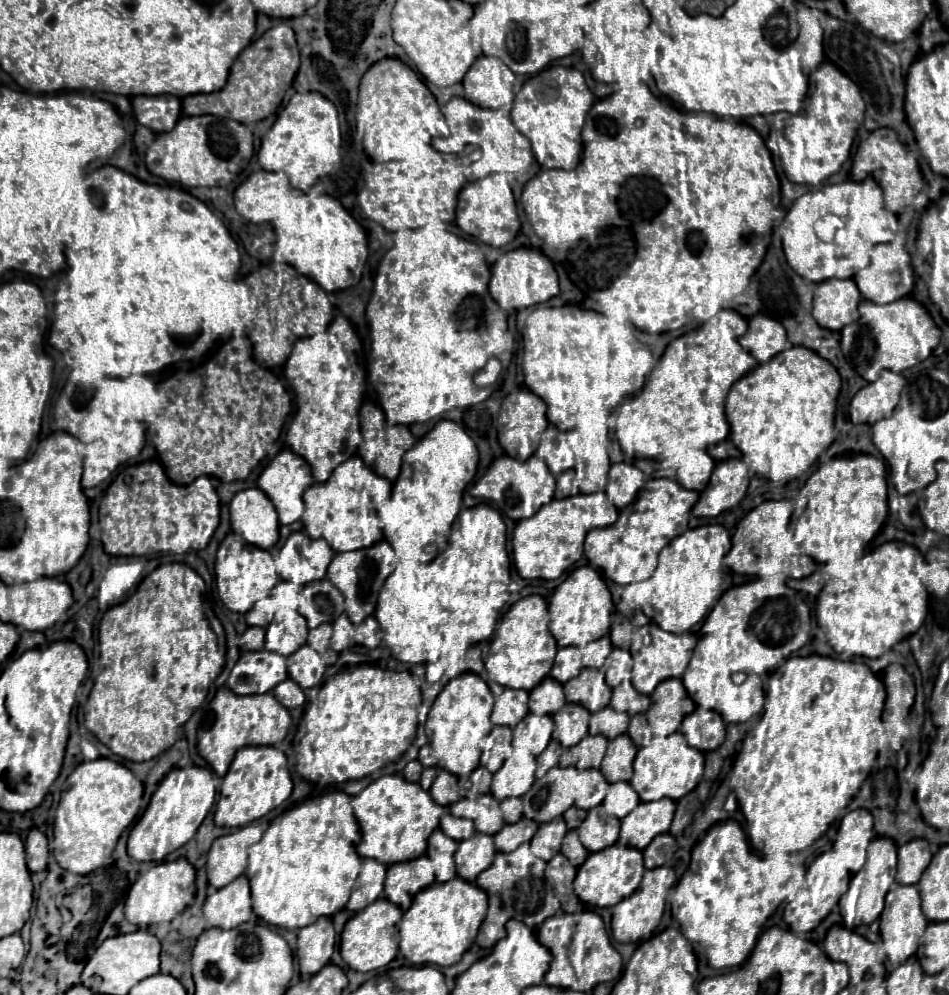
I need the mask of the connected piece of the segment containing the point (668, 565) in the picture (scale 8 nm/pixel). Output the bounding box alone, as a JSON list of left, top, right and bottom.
[616,525,731,634]

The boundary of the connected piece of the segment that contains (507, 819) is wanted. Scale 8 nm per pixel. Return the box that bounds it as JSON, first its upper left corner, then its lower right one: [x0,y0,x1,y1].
[500,799,522,823]

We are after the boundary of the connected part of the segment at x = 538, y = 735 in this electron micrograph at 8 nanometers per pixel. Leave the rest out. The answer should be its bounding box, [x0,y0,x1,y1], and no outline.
[512,713,552,755]

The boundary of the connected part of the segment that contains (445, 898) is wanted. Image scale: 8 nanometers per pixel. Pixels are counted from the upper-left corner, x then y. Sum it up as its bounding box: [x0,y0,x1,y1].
[398,877,488,967]

